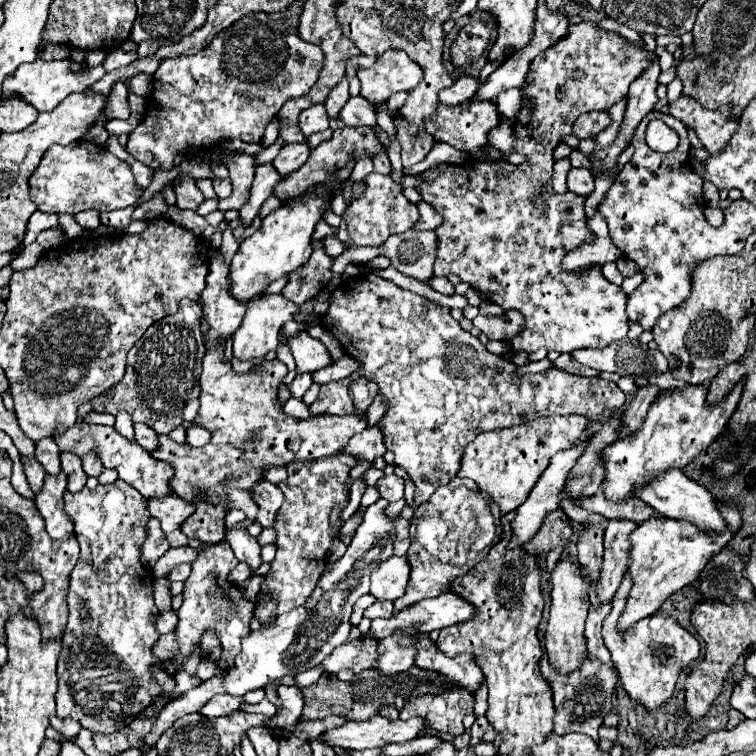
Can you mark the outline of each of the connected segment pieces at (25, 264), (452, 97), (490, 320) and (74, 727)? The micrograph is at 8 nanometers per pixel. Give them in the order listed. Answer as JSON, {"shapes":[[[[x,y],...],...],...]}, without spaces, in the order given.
{"shapes":[[[[33,242],[33,244],[25,246],[23,252],[11,262],[11,268],[13,268],[13,270],[27,270],[27,268],[31,268],[33,264],[37,264],[37,260],[41,258],[41,254],[43,254],[43,248],[41,248],[37,242]]],[[[461,74],[453,86],[441,90],[441,96],[439,96],[439,102],[443,104],[461,104],[465,100],[471,100],[473,94],[477,92],[479,88],[479,80],[475,76],[469,76],[469,74]]],[[[505,312],[499,318],[479,314],[477,318],[473,318],[473,326],[481,330],[489,340],[503,340],[513,338],[521,330],[523,318],[519,316],[519,312]]],[[[51,716],[51,726],[65,738],[75,738],[81,730],[81,724],[77,724],[77,720],[73,718],[59,718],[59,716]]]]}

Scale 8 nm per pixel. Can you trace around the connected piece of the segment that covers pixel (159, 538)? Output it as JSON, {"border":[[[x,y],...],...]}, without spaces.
{"border":[[[149,520],[147,522],[147,538],[141,544],[141,564],[145,568],[153,568],[153,564],[161,558],[161,554],[167,550],[167,540],[165,534],[161,532],[157,520]]]}

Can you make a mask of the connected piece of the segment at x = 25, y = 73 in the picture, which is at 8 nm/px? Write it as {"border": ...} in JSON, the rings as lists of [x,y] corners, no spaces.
{"border":[[[37,58],[33,64],[21,64],[17,68],[17,72],[13,72],[11,76],[5,78],[3,84],[3,98],[23,98],[27,104],[31,104],[37,112],[51,112],[55,106],[59,106],[59,102],[63,102],[69,94],[73,92],[85,92],[89,88],[89,84],[95,84],[103,74],[105,68],[102,65],[95,68],[85,68],[85,72],[79,72],[77,76],[73,76],[73,72],[69,72],[69,60],[53,60],[53,62],[43,62],[41,58]]]}

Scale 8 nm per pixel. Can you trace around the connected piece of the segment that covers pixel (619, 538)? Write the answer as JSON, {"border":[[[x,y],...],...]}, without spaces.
{"border":[[[609,520],[609,526],[605,530],[603,566],[601,566],[599,580],[595,584],[597,606],[607,604],[623,580],[623,574],[629,566],[629,552],[631,552],[629,534],[635,528],[637,524],[633,520]]]}

